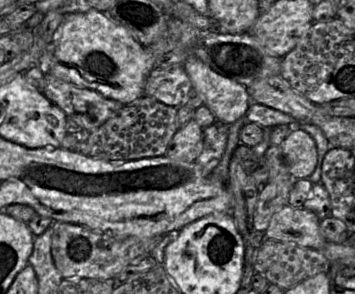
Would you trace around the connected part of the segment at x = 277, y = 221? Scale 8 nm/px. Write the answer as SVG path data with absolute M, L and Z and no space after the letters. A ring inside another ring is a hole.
M286 204L270 219L265 237L321 251L327 240L319 223L319 218L311 211Z

